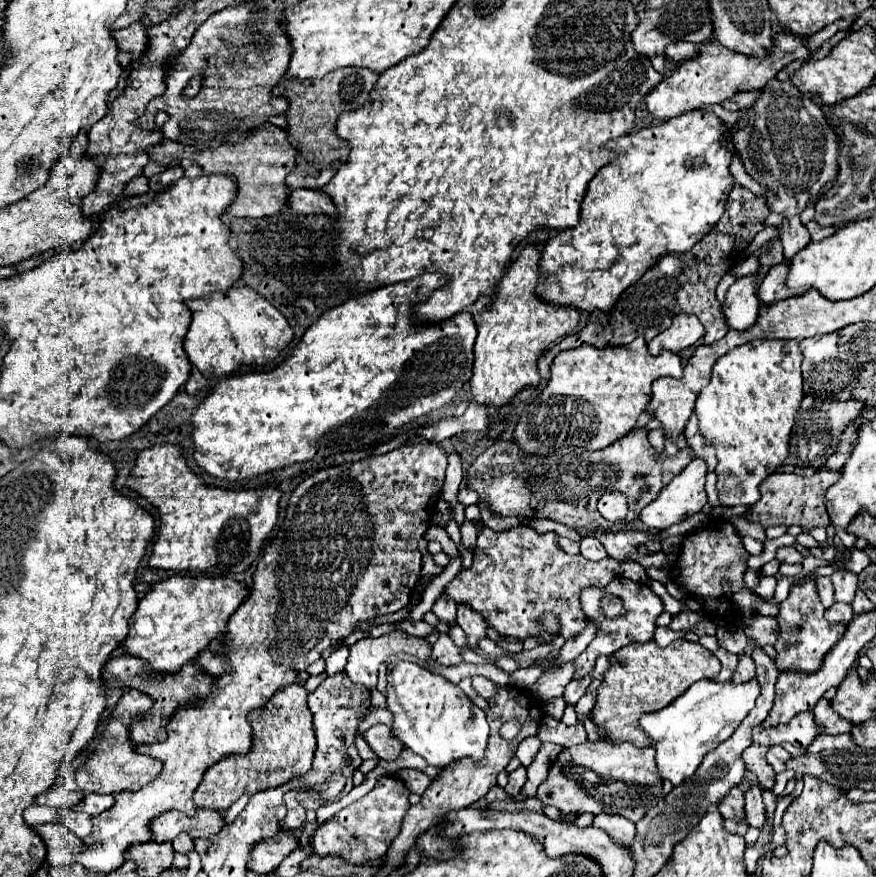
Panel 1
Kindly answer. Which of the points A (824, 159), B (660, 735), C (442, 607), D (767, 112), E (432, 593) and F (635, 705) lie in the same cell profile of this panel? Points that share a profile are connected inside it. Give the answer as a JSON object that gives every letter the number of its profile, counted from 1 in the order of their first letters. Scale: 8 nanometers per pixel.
{"A":1,"B":2,"C":3,"D":1,"E":4,"F":5}

